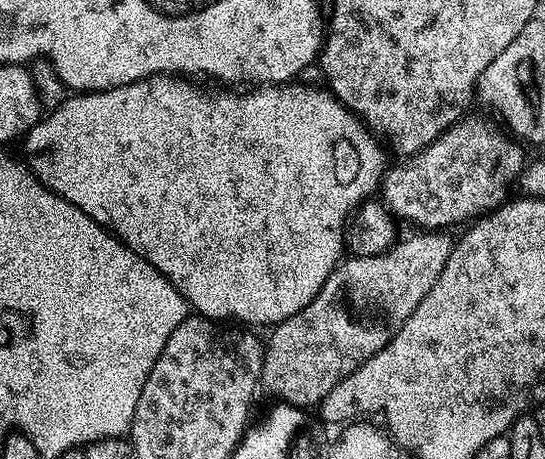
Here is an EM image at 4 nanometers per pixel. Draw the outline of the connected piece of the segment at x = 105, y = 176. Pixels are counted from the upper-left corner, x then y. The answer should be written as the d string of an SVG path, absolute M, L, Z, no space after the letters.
M173 74L164 76L148 76L145 80L133 82L127 86L119 86L112 88L106 92L82 92L80 94L69 94L65 97L64 102L48 114L42 115L37 125L31 131L25 133L23 143L25 143L24 163L28 164L35 175L39 178L39 182L43 182L43 186L47 186L57 196L62 196L67 202L74 204L79 210L83 210L83 214L87 214L95 223L100 224L107 232L112 232L117 239L122 240L132 252L139 254L147 262L151 262L151 266L155 266L155 270L159 270L159 274L163 274L163 278L167 278L167 282L171 282L171 286L175 286L175 290L179 290L179 294L185 299L186 304L196 315L205 316L208 320L216 320L218 322L236 322L241 326L257 326L253 324L269 324L268 326L276 326L282 324L287 318L291 318L295 314L299 314L299 310L306 308L314 298L319 294L319 290L327 282L327 278L337 269L337 265L343 259L345 247L345 226L350 215L356 212L357 208L364 200L370 199L378 191L379 185L383 179L383 167L381 168L381 148L383 144L374 133L364 124L353 112L349 111L347 106L343 106L333 93L321 88L308 88L302 82L290 82L287 84L267 84L264 86L250 87L250 92L241 92L245 90L221 90L225 92L212 92L209 88L200 88L200 83L194 82L189 78L178 78Z

